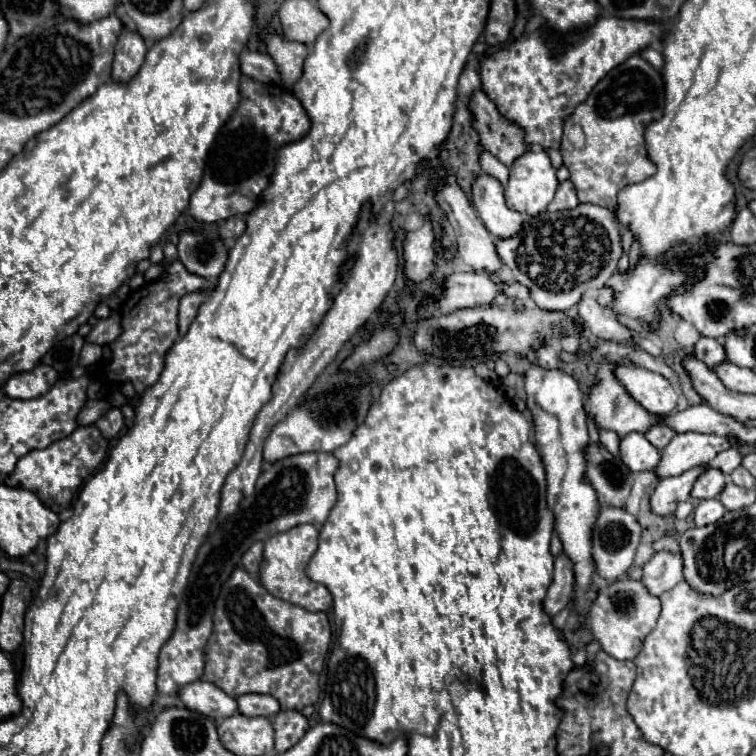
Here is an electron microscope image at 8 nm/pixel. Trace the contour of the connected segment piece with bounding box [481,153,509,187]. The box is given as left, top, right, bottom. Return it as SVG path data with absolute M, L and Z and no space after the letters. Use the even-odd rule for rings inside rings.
M483 153L483 155L481 155L481 167L483 167L483 171L485 171L487 175L495 177L495 179L505 187L507 179L509 179L509 169L507 169L497 157L491 157L491 153Z

